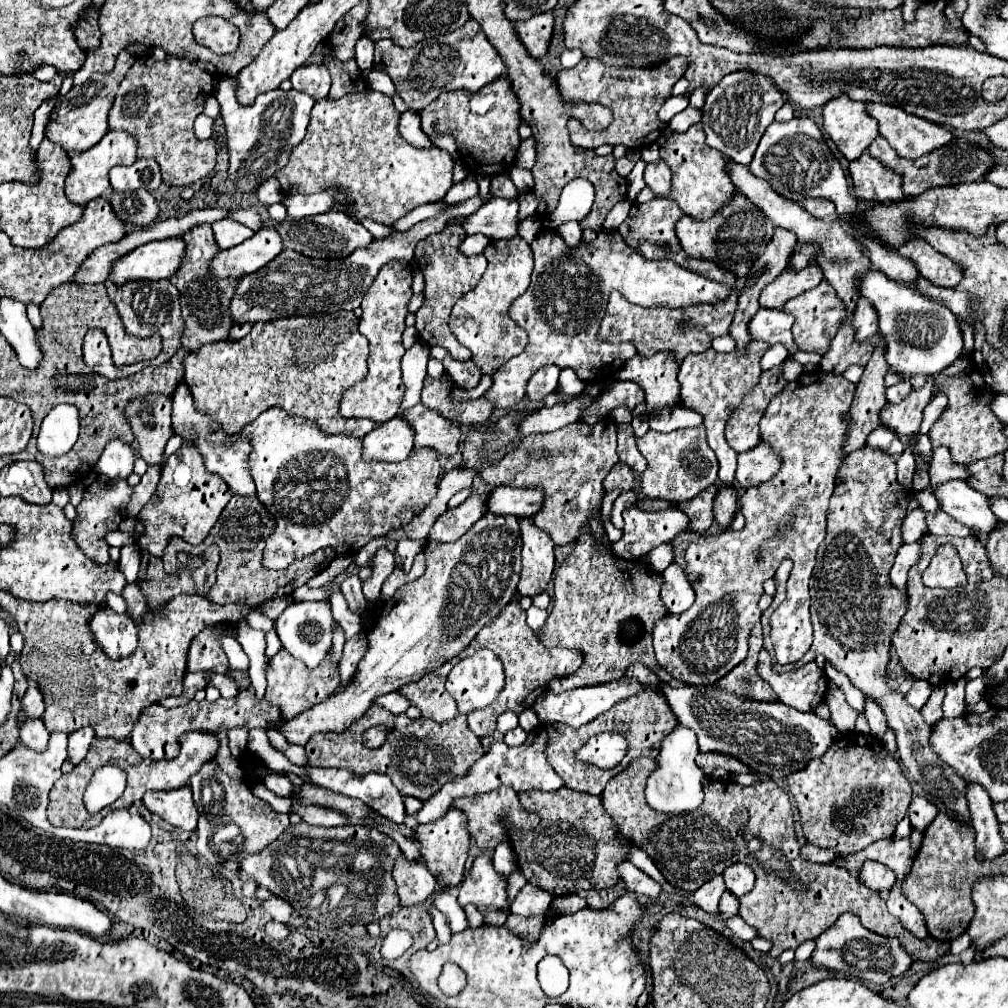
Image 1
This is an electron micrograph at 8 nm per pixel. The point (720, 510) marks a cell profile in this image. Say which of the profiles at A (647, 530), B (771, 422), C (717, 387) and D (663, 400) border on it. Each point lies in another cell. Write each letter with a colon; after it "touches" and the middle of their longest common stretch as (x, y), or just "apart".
A: apart
B: touches (738, 501)
C: touches (726, 484)
D: apart

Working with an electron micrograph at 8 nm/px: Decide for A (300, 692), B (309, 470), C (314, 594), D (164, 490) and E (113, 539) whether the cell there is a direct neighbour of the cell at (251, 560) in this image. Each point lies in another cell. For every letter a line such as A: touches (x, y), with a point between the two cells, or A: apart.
A: apart
B: touches (274, 531)
C: touches (297, 588)
D: touches (216, 520)
E: apart

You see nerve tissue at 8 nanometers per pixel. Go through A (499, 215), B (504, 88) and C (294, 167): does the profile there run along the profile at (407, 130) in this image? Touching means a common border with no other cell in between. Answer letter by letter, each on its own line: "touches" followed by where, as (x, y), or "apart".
A: apart
B: touches (421, 126)
C: touches (406, 140)

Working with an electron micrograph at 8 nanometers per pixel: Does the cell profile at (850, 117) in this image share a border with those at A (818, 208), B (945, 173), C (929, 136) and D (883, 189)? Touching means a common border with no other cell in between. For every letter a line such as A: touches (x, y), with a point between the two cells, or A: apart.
A: apart
B: touches (870, 143)
C: touches (873, 117)
D: touches (856, 158)

